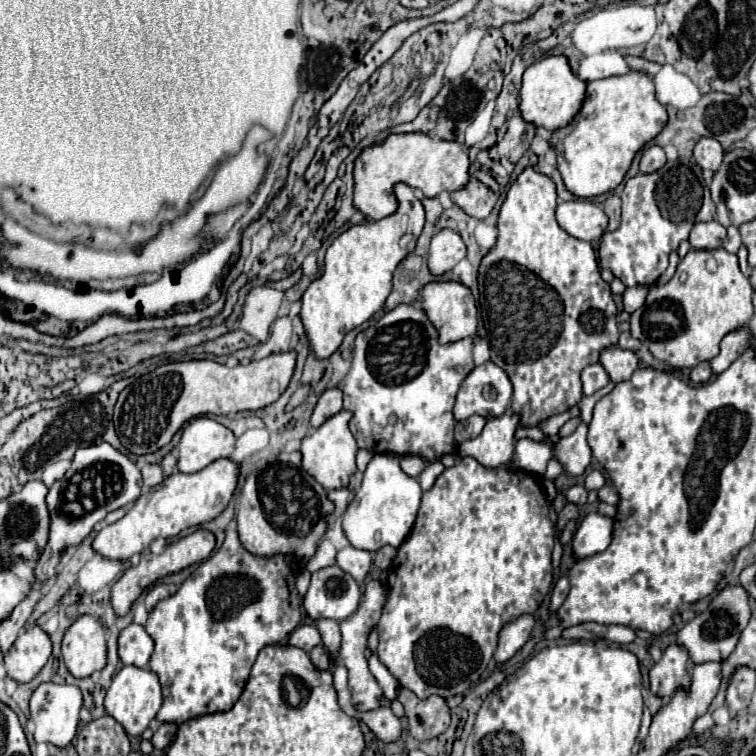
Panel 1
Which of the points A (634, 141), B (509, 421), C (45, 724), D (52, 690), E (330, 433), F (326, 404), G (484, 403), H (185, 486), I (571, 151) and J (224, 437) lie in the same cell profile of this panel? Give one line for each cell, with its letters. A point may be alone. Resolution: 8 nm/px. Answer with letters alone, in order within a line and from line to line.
A I
B
C D
E
F
G
H
J

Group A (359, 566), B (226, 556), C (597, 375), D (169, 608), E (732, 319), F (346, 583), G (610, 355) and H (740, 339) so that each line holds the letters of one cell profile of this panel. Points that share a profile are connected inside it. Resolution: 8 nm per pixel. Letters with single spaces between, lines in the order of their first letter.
A
B D
C
E
F
G
H

